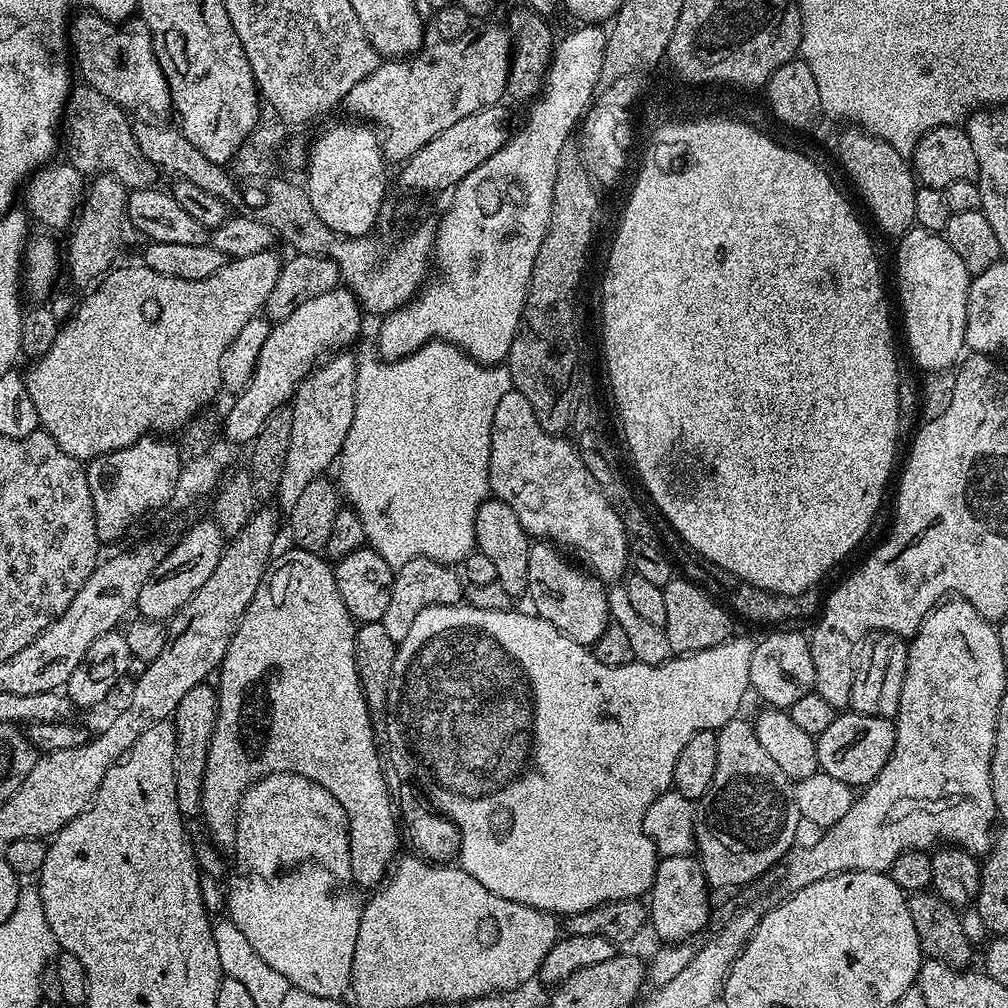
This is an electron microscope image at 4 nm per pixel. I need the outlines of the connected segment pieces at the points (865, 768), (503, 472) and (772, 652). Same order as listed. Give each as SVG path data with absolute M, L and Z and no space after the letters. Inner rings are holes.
M851 710L841 711L827 730L815 737L819 771L853 786L867 786L882 774L882 766L896 751L896 726L889 717L867 716Z
M507 392L502 397L502 402L498 402L498 410L494 410L488 467L488 487L491 495L506 502L506 506L510 506L514 514L518 514L518 522L522 522L529 537L543 538L565 549L573 548L584 555L583 563L601 580L623 581L630 568L630 533L624 526L624 517L584 465L584 459L577 452L575 443L571 439L564 439L568 438L550 433L540 425L535 410L530 406L530 402L526 402L521 392Z
M772 630L761 644L752 649L750 678L748 683L753 693L757 692L765 705L777 710L787 710L814 688L814 658L810 658L809 637L800 632Z

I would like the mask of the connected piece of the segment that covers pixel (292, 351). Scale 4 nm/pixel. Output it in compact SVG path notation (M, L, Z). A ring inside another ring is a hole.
M337 286L302 302L287 318L272 324L270 338L262 345L262 354L258 354L258 362L254 374L250 378L250 386L235 397L232 409L222 420L222 436L232 444L251 445L252 440L262 430L262 426L279 408L285 407L296 394L296 387L302 383L312 369L317 367L329 354L347 349L360 336L360 316L362 309L356 293L347 286Z

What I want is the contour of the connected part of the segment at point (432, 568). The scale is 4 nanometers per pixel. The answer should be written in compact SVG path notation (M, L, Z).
M414 558L406 562L402 567L395 569L392 577L392 594L390 606L386 608L382 623L386 626L386 634L397 642L408 639L410 626L414 626L414 620L422 610L430 606L450 606L459 604L464 600L464 589L466 585L461 573L455 567L434 562L430 558Z

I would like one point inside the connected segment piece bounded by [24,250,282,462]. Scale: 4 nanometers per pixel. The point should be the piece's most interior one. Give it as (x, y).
(142, 354)

